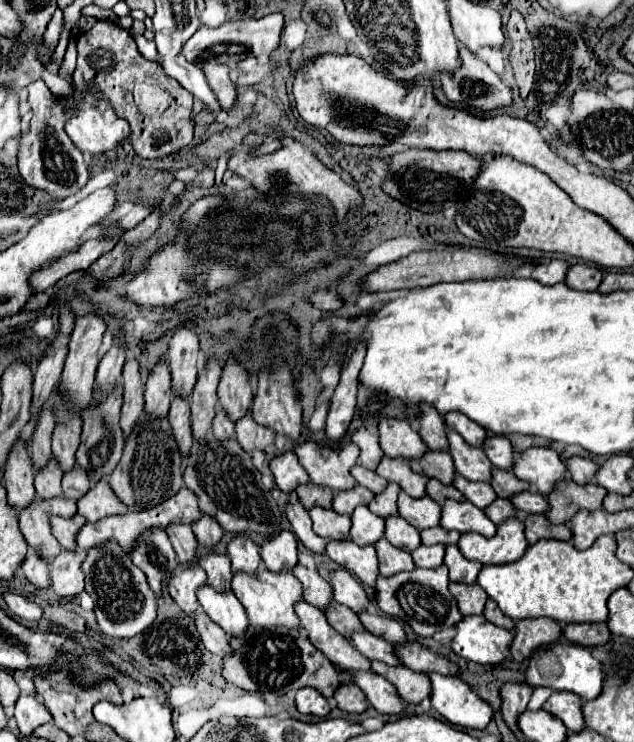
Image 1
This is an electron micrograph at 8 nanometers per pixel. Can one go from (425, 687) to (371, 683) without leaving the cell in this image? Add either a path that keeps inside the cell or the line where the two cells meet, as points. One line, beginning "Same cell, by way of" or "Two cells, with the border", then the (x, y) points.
Two cells, with the border (370, 670), (373, 670), (373, 672), (376, 672), (381, 676), (384, 676), (396, 688), (396, 691), (399, 693), (399, 696), (404, 700), (405, 703)

